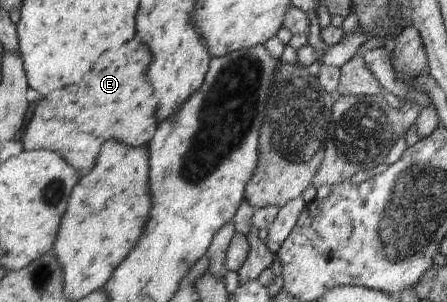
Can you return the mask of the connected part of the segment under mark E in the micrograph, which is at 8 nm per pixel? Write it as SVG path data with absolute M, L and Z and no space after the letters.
M137 34L116 51L106 51L78 85L70 85L46 95L26 125L24 150L58 151L78 173L94 167L96 155L106 139L116 139L130 147L147 146L158 127L158 97L144 79L150 51Z

